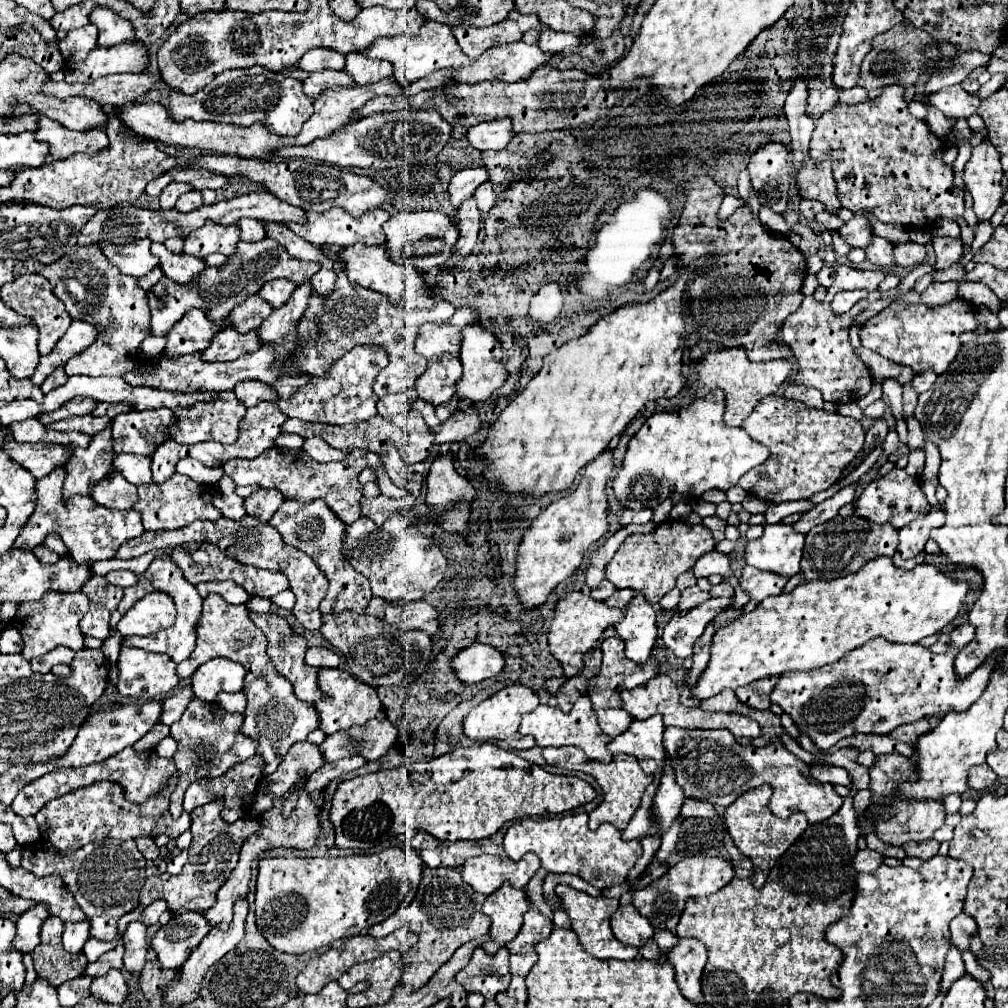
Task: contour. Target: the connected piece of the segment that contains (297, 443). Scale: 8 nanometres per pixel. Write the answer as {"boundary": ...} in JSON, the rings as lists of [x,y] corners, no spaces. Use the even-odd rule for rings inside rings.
{"boundary":[[[279,434],[275,438],[275,446],[279,448],[291,448],[291,450],[299,450],[303,446],[303,438],[301,436],[295,436],[295,434]]]}

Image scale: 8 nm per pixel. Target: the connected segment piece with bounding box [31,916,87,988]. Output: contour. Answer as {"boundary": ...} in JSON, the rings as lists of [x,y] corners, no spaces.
{"boundary":[[[55,916],[47,918],[41,930],[41,944],[31,952],[35,972],[39,978],[45,978],[51,986],[59,986],[67,980],[79,978],[87,966],[85,954],[69,954],[61,946],[63,922]]]}

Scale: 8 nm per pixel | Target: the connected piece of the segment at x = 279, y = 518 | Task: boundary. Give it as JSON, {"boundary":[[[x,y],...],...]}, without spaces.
{"boundary":[[[285,500],[279,506],[279,512],[275,512],[275,516],[269,520],[269,524],[279,530],[279,534],[283,536],[283,540],[287,544],[309,554],[313,558],[313,562],[319,566],[319,570],[325,574],[325,578],[329,580],[327,596],[323,598],[323,602],[319,606],[319,610],[323,614],[345,612],[345,610],[361,614],[367,608],[367,604],[371,600],[371,588],[367,584],[367,578],[359,576],[359,572],[355,572],[347,564],[347,560],[341,552],[345,524],[327,508],[327,504],[323,504],[323,500],[315,500],[311,504],[295,504],[295,500]]]}

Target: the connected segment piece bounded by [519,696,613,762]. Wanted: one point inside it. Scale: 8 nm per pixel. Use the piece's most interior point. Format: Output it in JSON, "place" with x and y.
{"place":[579,728]}

